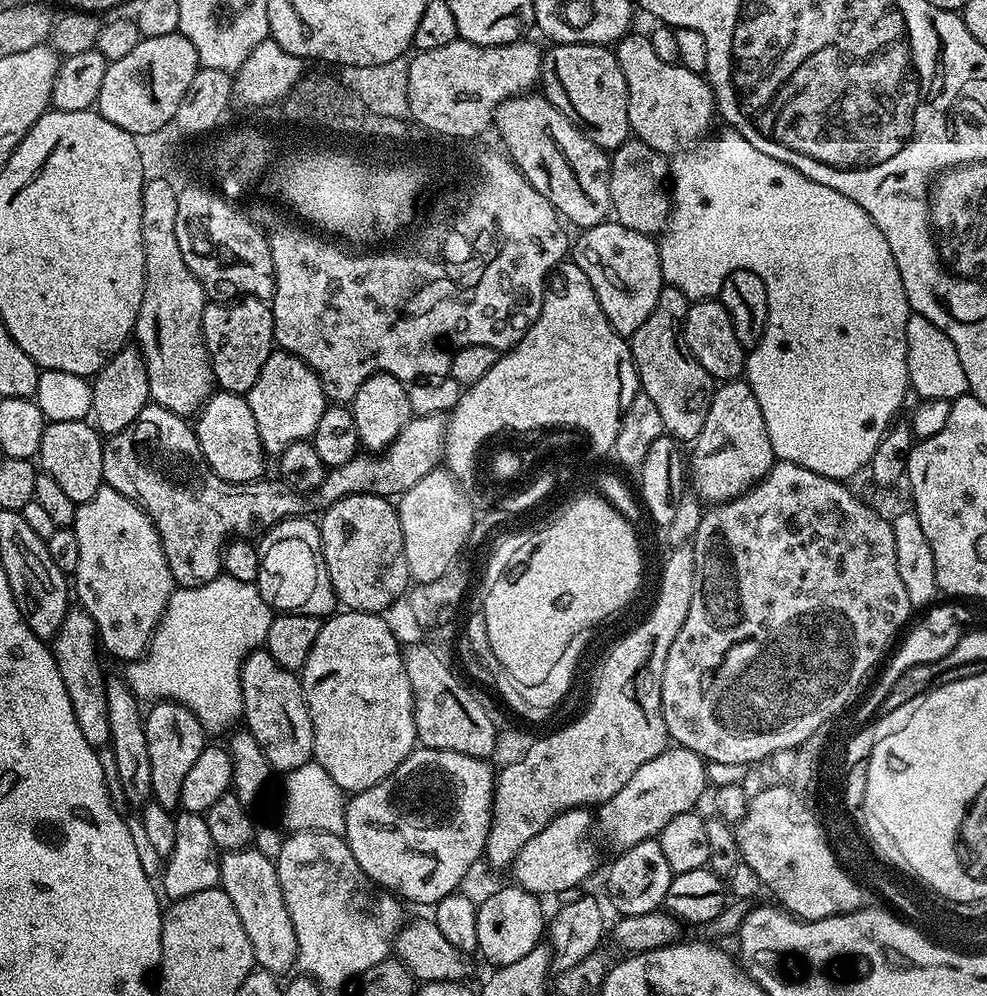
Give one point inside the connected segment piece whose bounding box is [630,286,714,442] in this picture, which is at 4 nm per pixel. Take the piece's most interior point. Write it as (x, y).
(681, 389)

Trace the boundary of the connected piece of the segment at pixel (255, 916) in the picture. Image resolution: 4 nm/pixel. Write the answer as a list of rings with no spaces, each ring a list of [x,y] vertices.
[[[256,846],[223,853],[220,858],[219,887],[230,894],[230,902],[234,902],[238,918],[242,918],[242,926],[246,930],[246,938],[250,938],[257,965],[263,971],[273,974],[291,973],[297,967],[298,939],[283,898],[273,857],[259,852]]]

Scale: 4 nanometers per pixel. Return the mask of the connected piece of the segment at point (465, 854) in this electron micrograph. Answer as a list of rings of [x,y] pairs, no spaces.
[[[417,746],[392,771],[391,776],[387,776],[386,779],[374,786],[370,786],[364,792],[355,793],[347,801],[348,809],[346,810],[343,837],[348,841],[348,846],[353,851],[358,866],[369,875],[369,878],[374,883],[393,894],[399,894],[405,901],[413,900],[416,904],[435,906],[442,898],[452,895],[453,892],[461,887],[460,883],[467,878],[468,871],[475,866],[476,859],[481,859],[484,856],[484,847],[488,841],[488,831],[490,830],[490,822],[492,821],[492,792],[496,788],[494,768],[491,768],[488,763],[487,759],[471,756],[470,754],[458,754],[454,750],[438,750],[437,748]]]

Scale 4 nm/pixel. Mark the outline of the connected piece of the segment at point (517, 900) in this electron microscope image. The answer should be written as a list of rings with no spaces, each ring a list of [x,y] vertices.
[[[511,886],[492,892],[483,901],[479,901],[476,917],[478,918],[478,952],[492,963],[492,966],[518,962],[518,958],[530,954],[536,944],[541,943],[546,932],[546,916],[541,897],[527,892],[525,888]]]

